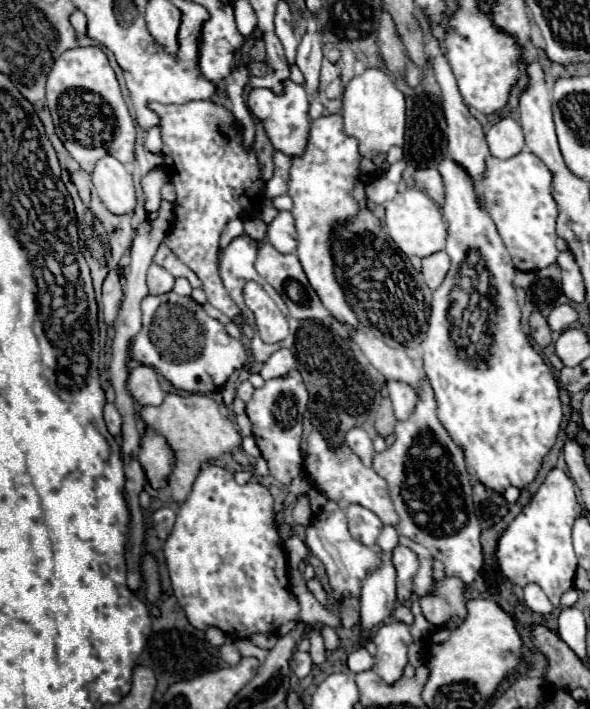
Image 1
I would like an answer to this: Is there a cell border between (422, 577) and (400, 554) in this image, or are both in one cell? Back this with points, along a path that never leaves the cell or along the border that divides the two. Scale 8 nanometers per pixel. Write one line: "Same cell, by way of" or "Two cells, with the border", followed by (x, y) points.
Two cells, with the border (399, 543), (410, 548), (418, 557), (419, 568), (412, 578), (412, 592)

